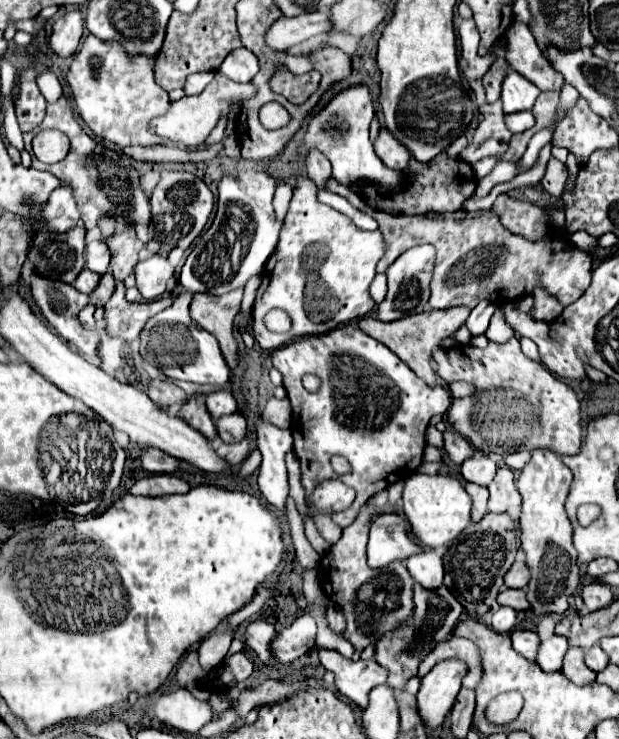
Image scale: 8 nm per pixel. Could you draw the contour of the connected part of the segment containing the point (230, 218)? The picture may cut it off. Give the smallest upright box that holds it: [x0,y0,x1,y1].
[180,171,282,295]

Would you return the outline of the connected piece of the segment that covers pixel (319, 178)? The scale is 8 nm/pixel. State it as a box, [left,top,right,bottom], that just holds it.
[306,151,332,189]

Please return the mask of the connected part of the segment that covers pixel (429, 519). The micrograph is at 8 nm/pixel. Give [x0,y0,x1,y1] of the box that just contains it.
[402,473,472,549]

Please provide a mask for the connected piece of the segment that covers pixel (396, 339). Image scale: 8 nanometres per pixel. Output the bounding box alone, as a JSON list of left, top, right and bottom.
[358,307,470,385]

